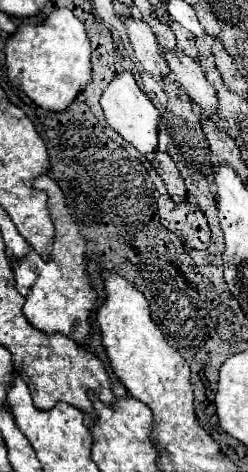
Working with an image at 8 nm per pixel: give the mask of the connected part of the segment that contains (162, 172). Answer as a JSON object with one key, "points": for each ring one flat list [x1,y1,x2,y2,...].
{"points":[[157,150,155,154,151,154,151,164,153,164,153,168,157,170,157,174,163,178,169,196,171,196,175,202,183,202,185,196,187,196,185,184,183,184,183,178,181,178,177,166,175,166,173,160,169,158,169,154]]}

